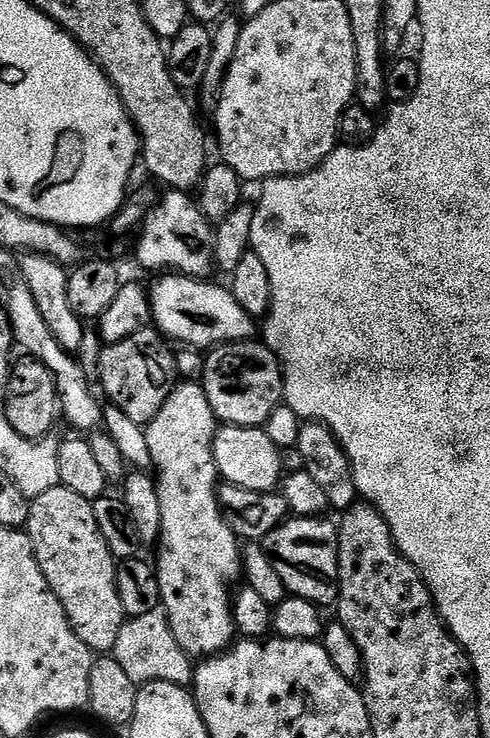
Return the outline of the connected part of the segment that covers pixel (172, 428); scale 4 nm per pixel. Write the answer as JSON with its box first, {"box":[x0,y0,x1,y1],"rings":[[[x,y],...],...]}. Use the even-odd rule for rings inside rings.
{"box":[144,382,242,658],"rings":[[[180,382],[172,389],[170,398],[166,398],[162,410],[158,410],[158,416],[144,430],[146,443],[150,445],[158,502],[162,506],[162,528],[158,541],[160,553],[154,559],[160,603],[178,646],[182,646],[182,650],[193,658],[217,656],[233,643],[233,593],[228,592],[228,587],[242,576],[242,544],[224,521],[216,489],[218,473],[212,447],[217,427],[218,421],[204,393],[203,383]]]}

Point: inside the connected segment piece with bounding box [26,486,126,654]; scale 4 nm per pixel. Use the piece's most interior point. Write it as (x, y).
(73, 556)

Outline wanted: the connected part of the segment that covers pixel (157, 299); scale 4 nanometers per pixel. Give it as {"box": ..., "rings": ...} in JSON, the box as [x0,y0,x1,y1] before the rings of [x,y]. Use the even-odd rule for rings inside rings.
{"box":[150,274,257,350],"rings":[[[164,274],[157,280],[160,281],[150,288],[152,324],[169,341],[177,340],[177,345],[197,350],[211,350],[221,344],[251,340],[257,335],[257,325],[256,328],[252,325],[255,324],[253,317],[248,316],[227,287],[219,288],[208,280],[179,274]]]}

